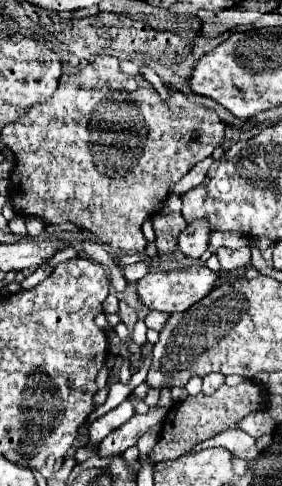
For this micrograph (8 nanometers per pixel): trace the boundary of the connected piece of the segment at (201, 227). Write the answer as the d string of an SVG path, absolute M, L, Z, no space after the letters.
M192 222L186 226L186 230L178 236L178 250L192 258L192 260L198 260L206 246L208 246L208 238L210 238L210 226L206 222Z

